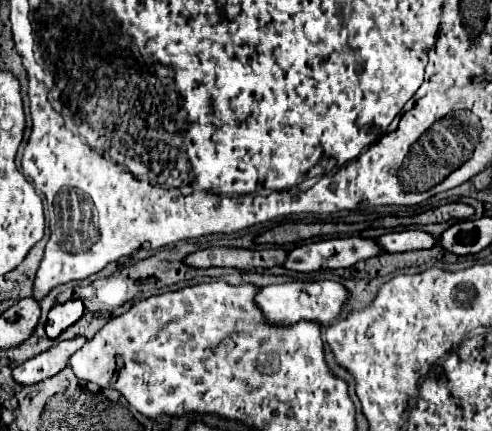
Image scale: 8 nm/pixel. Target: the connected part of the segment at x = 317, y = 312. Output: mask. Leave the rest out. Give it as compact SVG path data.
M320 281L320 287L322 287L320 295L308 295L304 287L306 287L304 283L282 283L282 285L260 287L260 291L254 297L254 303L262 311L262 319L268 325L280 325L280 327L296 325L298 321L316 321L322 325L330 325L334 319L338 319L338 313L344 301L348 299L348 293L340 283Z

